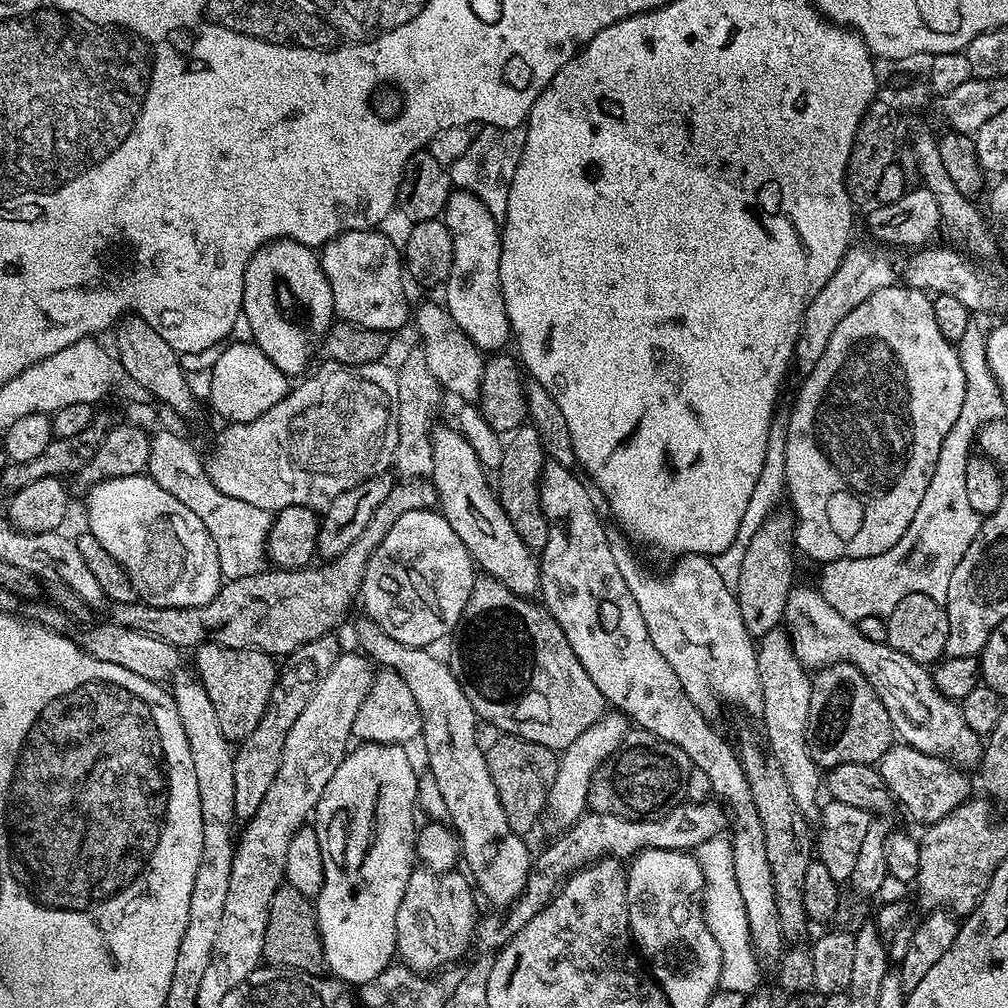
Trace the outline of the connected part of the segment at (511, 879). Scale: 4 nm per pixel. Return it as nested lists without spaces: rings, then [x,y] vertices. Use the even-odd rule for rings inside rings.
[[[367,618],[357,622],[356,640],[363,655],[377,665],[384,664],[380,666],[397,672],[406,686],[410,686],[421,716],[422,741],[424,752],[428,755],[426,768],[434,776],[438,791],[446,802],[447,819],[459,839],[463,863],[468,863],[467,875],[474,881],[483,899],[485,896],[497,909],[507,909],[526,886],[534,856],[524,845],[525,837],[513,830],[506,810],[502,810],[496,783],[494,778],[490,778],[488,757],[476,737],[477,714],[466,698],[456,673],[445,661],[443,664],[432,650],[406,646],[390,638],[382,626]]]

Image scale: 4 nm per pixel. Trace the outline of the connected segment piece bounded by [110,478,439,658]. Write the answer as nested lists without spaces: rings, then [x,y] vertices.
[[[410,479],[395,483],[385,501],[374,510],[373,517],[370,518],[369,525],[358,534],[358,539],[347,548],[340,556],[331,557],[330,562],[324,562],[321,568],[309,566],[307,568],[277,568],[273,567],[272,572],[261,570],[253,576],[229,580],[221,587],[220,592],[206,606],[190,606],[189,608],[171,608],[170,606],[150,606],[139,599],[131,600],[129,604],[112,604],[111,619],[117,624],[126,626],[130,630],[138,630],[142,634],[150,634],[150,638],[162,638],[162,642],[170,642],[181,650],[194,650],[200,644],[221,644],[227,648],[249,648],[265,652],[267,656],[273,658],[283,658],[290,655],[298,646],[310,642],[314,638],[335,633],[336,627],[348,616],[348,611],[352,608],[352,603],[357,603],[364,586],[364,575],[366,566],[378,550],[378,546],[389,534],[390,529],[402,515],[410,510],[426,509],[431,511],[437,507],[439,500],[437,490],[431,479]]]

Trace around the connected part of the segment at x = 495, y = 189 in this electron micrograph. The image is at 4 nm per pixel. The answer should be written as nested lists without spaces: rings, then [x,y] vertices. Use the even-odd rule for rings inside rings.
[[[524,126],[518,128],[481,127],[473,135],[466,154],[462,154],[462,158],[458,158],[458,162],[454,162],[448,168],[448,177],[453,185],[459,191],[474,194],[474,198],[478,198],[478,202],[482,202],[482,206],[486,206],[486,210],[498,222],[503,221],[506,214],[510,182],[514,182],[514,170],[518,170],[518,162],[526,146],[527,133],[528,129]]]

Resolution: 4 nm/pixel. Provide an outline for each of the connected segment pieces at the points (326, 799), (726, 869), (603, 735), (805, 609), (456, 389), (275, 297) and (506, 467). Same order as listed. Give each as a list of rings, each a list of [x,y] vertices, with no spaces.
[[[357,743],[334,770],[314,813],[314,827],[324,855],[324,885],[314,897],[316,928],[324,948],[323,963],[336,980],[349,986],[369,984],[393,963],[398,906],[414,870],[418,831],[417,777],[403,744]]]
[[[713,838],[699,844],[694,849],[694,855],[704,875],[702,893],[704,921],[710,934],[714,934],[714,942],[718,942],[720,951],[719,987],[745,994],[755,992],[761,987],[760,970],[756,966],[758,953],[752,943],[750,926],[746,918],[746,906],[742,906],[742,894],[734,878],[732,845],[727,839]]]
[[[608,710],[598,718],[598,722],[594,722],[594,726],[582,730],[582,734],[574,738],[574,742],[570,742],[570,746],[559,753],[556,777],[548,787],[546,812],[549,817],[552,815],[558,823],[564,824],[563,826],[571,826],[579,816],[584,815],[588,808],[588,790],[592,775],[596,773],[602,761],[610,758],[610,754],[620,751],[624,736],[629,730],[630,721],[623,712]]]
[[[793,587],[784,607],[782,624],[794,654],[805,668],[819,670],[839,660],[858,666],[874,694],[878,694],[893,731],[903,743],[929,756],[955,762],[962,770],[979,765],[983,759],[982,738],[966,725],[959,703],[946,699],[937,690],[932,673],[925,665],[906,658],[906,654],[898,654],[887,642],[870,642],[870,638],[866,638],[855,623],[838,614],[815,587]]]
[[[443,303],[424,304],[420,309],[415,309],[414,324],[420,331],[419,347],[426,358],[426,366],[430,366],[430,374],[439,382],[445,393],[453,392],[461,396],[464,402],[472,402],[480,395],[480,383],[482,382],[482,370],[484,369],[485,353],[478,346],[466,338],[466,334],[450,318],[447,307]]]
[[[271,240],[250,258],[242,290],[243,313],[250,322],[250,340],[261,348],[278,370],[292,378],[295,372],[305,371],[303,368],[312,356],[312,336],[280,309],[280,284],[285,284],[289,294],[304,307],[308,324],[317,334],[327,332],[334,323],[334,294],[330,294],[330,282],[326,282],[319,255],[302,242]]]
[[[531,426],[517,428],[507,437],[507,440],[498,461],[500,473],[494,476],[500,505],[506,518],[510,518],[514,530],[518,530],[518,538],[522,538],[522,542],[526,542],[528,548],[542,550],[546,546],[548,533],[548,523],[540,505],[540,475],[546,463],[544,443],[540,441],[538,430]]]

